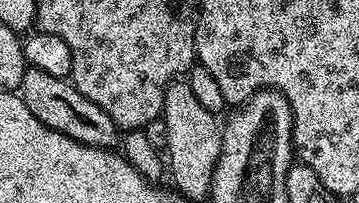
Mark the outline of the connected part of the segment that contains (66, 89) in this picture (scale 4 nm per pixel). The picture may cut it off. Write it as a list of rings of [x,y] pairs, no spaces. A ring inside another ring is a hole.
[[[28,67],[17,92],[22,96],[25,106],[29,106],[29,114],[33,114],[37,122],[49,126],[49,130],[57,130],[90,148],[111,150],[120,143],[121,130],[113,122],[113,118],[109,118],[109,114],[105,114],[101,106],[89,102],[89,98],[78,92],[70,79],[53,78],[53,74]]]

